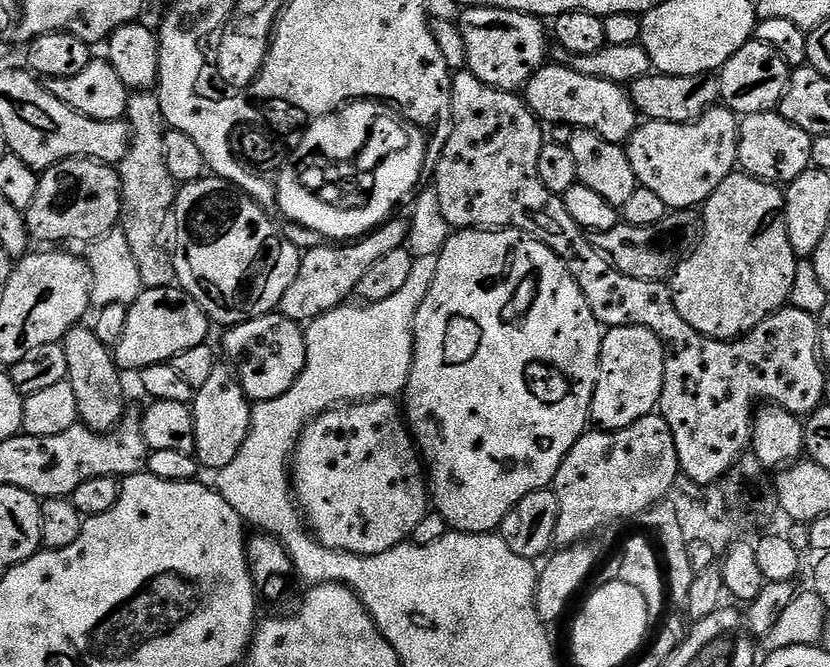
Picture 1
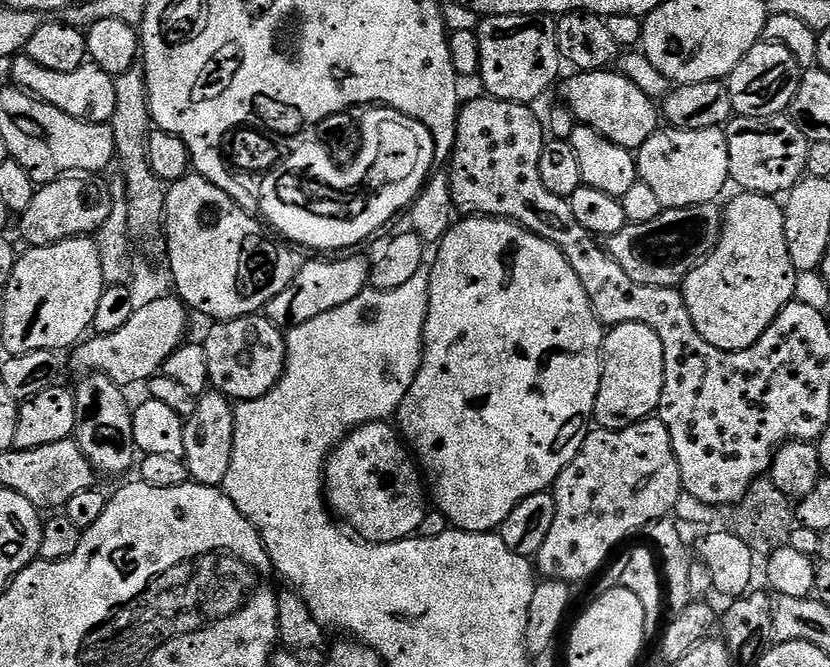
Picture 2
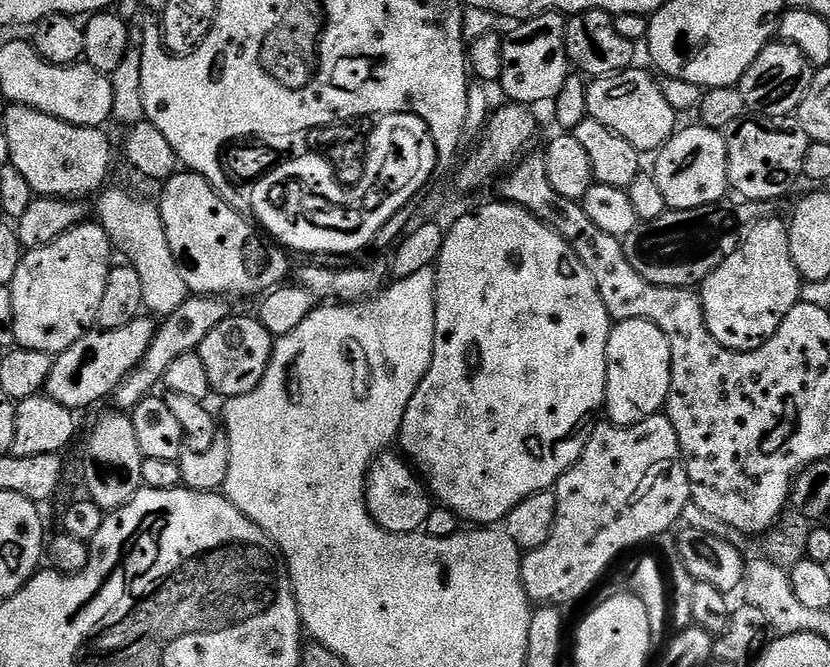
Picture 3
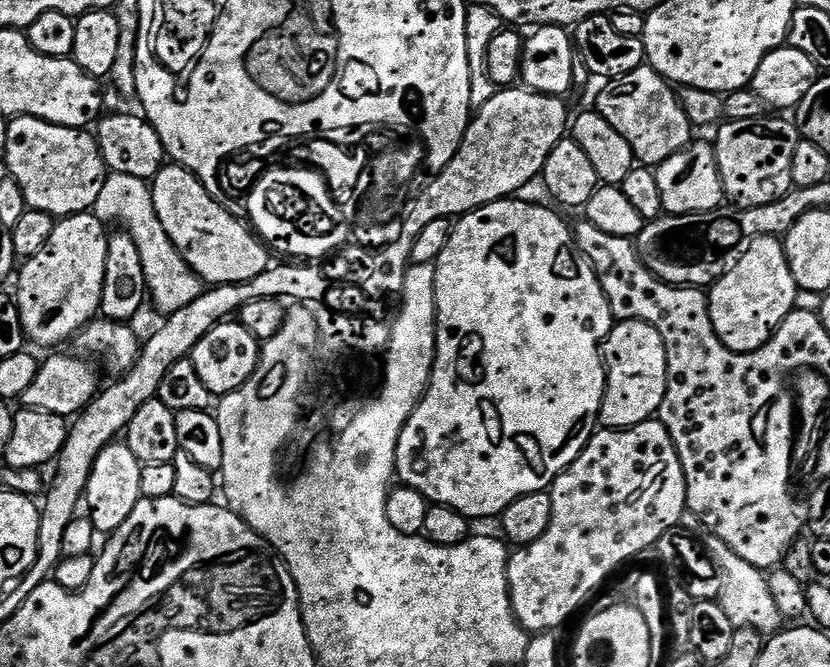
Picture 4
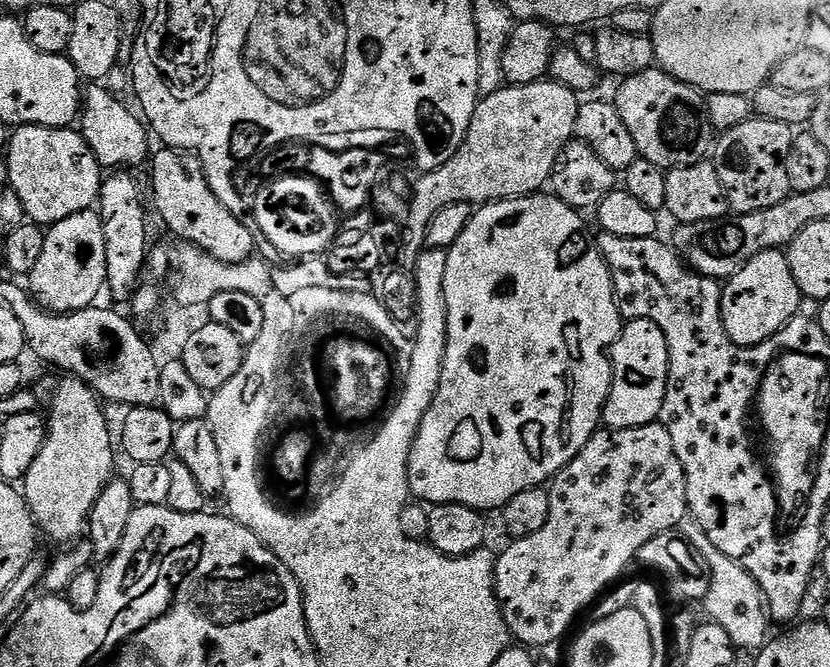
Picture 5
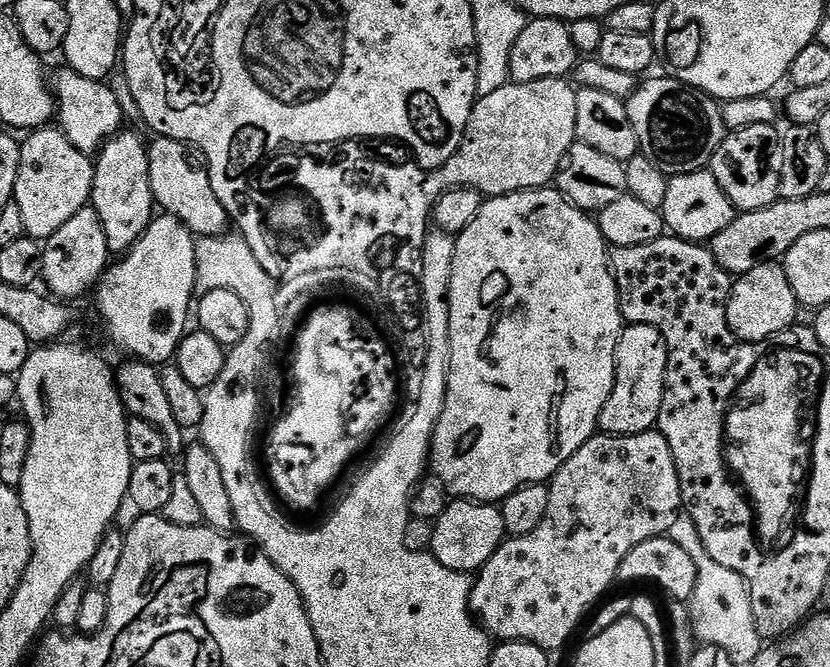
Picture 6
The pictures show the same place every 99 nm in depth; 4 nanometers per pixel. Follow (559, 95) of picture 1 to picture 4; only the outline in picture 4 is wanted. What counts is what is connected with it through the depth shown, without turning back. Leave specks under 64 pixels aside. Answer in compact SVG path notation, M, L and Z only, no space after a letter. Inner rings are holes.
M645 66L630 70L630 74L607 81L603 86L596 96L595 111L630 142L641 165L658 166L693 143L694 129L680 104L677 89L654 69Z

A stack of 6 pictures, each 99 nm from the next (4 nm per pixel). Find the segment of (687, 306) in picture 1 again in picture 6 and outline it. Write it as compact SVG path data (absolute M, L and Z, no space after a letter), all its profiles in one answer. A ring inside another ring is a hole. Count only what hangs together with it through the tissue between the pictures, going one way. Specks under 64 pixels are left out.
M783 263L759 264L745 276L735 277L728 303L730 330L748 344L764 344L795 325L797 307L796 295L790 290L790 278L786 278Z

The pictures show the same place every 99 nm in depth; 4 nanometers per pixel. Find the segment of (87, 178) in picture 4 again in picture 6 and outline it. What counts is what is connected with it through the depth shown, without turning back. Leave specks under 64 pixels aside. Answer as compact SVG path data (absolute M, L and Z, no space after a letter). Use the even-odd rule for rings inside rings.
M59 127L38 128L27 133L20 145L18 182L14 203L22 210L26 233L33 240L49 240L58 229L66 226L78 210L92 199L94 164L82 150L74 150Z

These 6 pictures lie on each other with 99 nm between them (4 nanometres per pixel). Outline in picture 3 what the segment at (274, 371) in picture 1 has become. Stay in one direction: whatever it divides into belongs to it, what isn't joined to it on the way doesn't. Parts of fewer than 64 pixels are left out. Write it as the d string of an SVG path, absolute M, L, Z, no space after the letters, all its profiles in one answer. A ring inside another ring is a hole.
M229 314L222 322L218 322L218 326L206 334L198 349L202 363L206 366L206 378L210 378L212 392L220 395L220 398L250 394L250 390L262 382L262 374L266 374L273 343L274 338L255 315Z

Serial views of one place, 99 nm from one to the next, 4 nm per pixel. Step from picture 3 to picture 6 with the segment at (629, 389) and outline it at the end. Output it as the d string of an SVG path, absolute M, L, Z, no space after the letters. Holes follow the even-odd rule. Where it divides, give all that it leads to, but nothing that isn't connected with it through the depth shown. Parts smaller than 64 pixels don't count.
M630 324L621 331L616 347L614 390L600 415L599 431L605 436L637 436L656 428L662 410L668 347L666 338L654 326Z

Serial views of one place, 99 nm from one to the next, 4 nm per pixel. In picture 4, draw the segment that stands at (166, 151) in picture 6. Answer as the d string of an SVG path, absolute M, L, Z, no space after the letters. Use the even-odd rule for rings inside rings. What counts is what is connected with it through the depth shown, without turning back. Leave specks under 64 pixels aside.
M168 162L150 183L154 210L162 230L166 230L170 242L174 242L205 285L250 282L250 278L258 278L258 274L270 267L269 249L264 241L243 219L240 221L234 213L227 212L223 208L225 205L217 197L211 196L191 170Z

